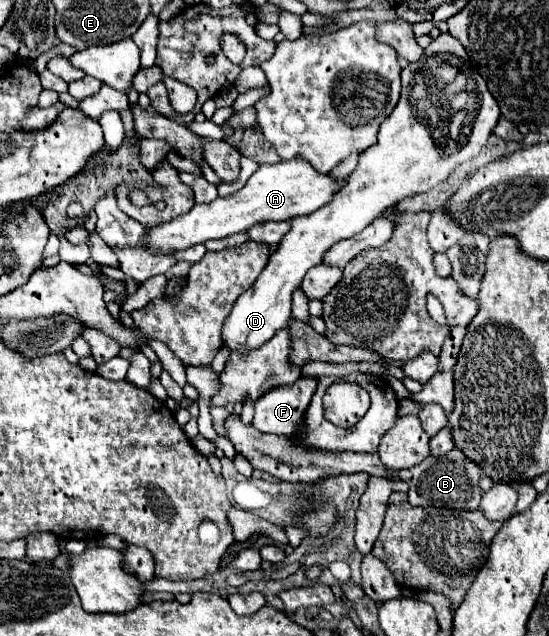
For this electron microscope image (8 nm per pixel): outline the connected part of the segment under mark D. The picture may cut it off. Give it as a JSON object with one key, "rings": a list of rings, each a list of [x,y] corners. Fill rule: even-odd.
{"rings":[[[442,33],[424,49],[424,55],[418,61],[402,69],[402,97],[390,117],[382,121],[378,143],[360,153],[356,169],[346,177],[330,203],[306,217],[294,217],[290,221],[292,229],[278,243],[256,283],[238,297],[232,313],[226,317],[222,327],[224,347],[242,355],[272,339],[276,331],[288,325],[292,291],[302,283],[310,267],[322,263],[324,253],[334,243],[360,233],[370,221],[406,197],[430,191],[446,181],[460,163],[474,159],[482,151],[500,119],[500,107],[486,89],[486,81],[482,81],[478,71],[470,65],[466,49],[460,49],[462,44],[456,38]],[[458,79],[466,81],[462,89],[456,85]],[[468,83],[470,99],[466,99]],[[470,101],[476,115],[474,119],[462,119],[462,137],[456,137],[450,133],[450,125],[456,111],[470,105]]]}

